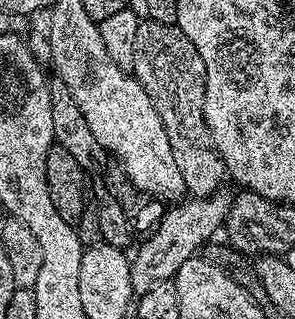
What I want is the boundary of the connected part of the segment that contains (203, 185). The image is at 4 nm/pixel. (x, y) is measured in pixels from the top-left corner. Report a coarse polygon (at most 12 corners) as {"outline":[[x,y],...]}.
{"outline":[[144,20],[130,70],[162,116],[185,191],[226,171],[206,128],[206,68],[179,26]]}

